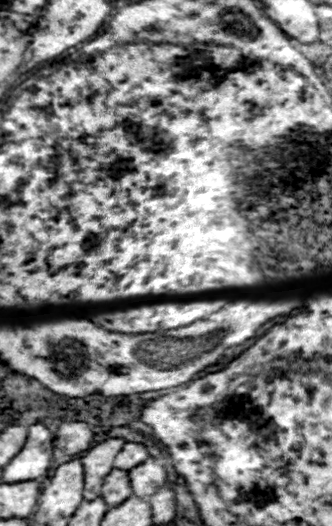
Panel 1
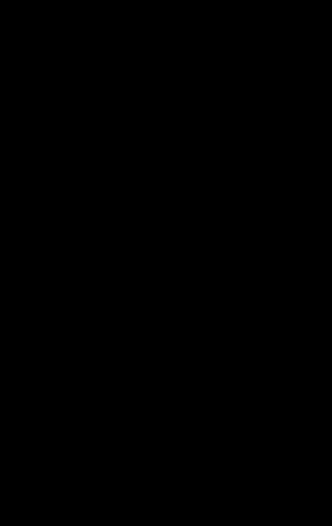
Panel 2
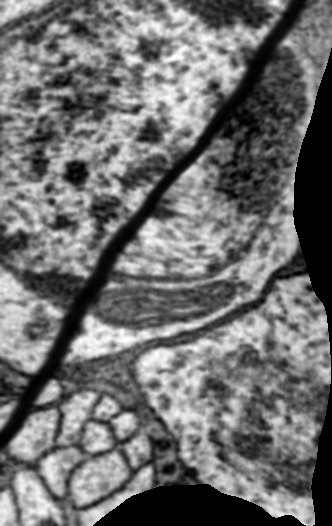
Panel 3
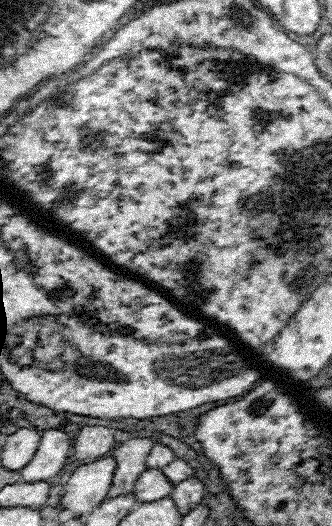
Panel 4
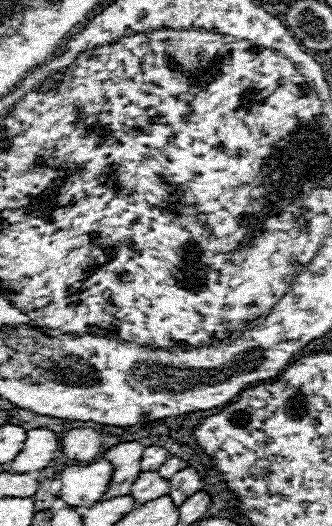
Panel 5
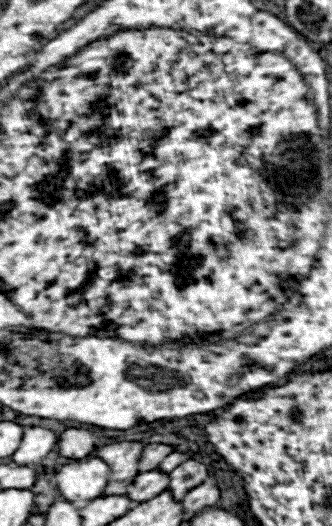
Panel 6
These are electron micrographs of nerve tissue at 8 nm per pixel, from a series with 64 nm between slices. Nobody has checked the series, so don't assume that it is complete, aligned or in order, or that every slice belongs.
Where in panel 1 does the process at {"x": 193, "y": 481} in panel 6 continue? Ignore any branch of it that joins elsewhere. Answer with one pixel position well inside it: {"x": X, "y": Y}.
{"x": 163, "y": 505}

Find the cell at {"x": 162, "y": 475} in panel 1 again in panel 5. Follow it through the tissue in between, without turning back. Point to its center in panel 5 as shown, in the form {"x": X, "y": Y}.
{"x": 173, "y": 466}

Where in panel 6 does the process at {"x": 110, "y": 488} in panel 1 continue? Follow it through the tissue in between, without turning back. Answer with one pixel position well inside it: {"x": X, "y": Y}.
{"x": 147, "y": 485}

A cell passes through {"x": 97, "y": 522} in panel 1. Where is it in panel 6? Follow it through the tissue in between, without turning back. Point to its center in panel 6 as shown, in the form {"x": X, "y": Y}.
{"x": 102, "y": 511}

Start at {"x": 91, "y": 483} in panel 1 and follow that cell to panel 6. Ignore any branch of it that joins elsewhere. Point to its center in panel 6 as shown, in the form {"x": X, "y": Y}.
{"x": 123, "y": 458}

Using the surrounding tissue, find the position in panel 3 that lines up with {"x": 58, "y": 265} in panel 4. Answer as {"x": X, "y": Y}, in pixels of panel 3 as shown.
{"x": 28, "y": 245}

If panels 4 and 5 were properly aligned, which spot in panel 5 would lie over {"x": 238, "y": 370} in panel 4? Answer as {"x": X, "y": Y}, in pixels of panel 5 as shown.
{"x": 216, "y": 383}

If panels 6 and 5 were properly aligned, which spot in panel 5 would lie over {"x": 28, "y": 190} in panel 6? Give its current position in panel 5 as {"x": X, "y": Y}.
{"x": 26, "y": 199}

